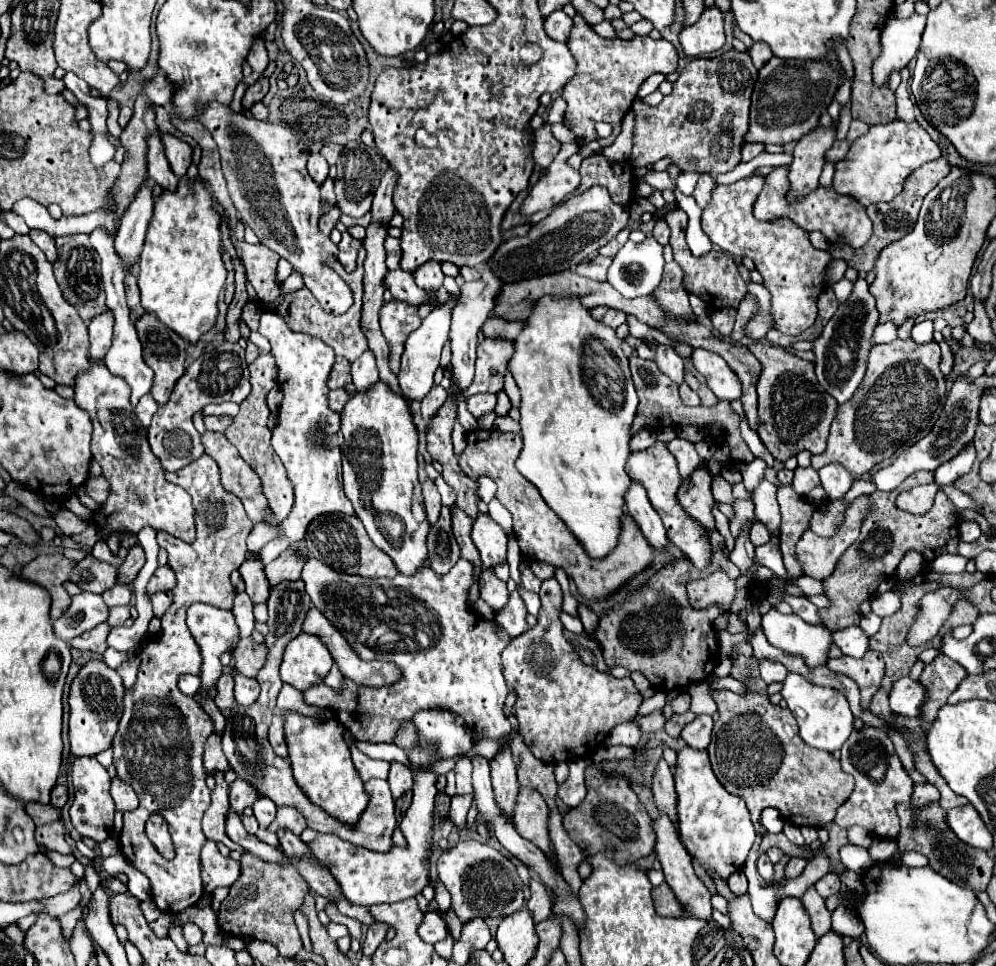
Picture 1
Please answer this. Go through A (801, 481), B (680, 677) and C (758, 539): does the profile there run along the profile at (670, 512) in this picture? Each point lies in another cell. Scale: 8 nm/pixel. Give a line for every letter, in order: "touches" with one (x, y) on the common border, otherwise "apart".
A: apart
B: touches (697, 567)
C: apart

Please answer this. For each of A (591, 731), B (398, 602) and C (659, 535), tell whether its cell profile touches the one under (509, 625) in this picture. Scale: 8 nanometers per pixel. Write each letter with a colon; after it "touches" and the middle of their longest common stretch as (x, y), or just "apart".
A: touches (521, 633)
B: touches (501, 629)
C: apart

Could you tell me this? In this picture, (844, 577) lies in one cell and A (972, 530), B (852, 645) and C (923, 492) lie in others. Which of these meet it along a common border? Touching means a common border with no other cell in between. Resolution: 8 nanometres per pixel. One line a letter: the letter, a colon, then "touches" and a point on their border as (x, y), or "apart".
A: touches (958, 533)
B: touches (845, 627)
C: touches (908, 490)

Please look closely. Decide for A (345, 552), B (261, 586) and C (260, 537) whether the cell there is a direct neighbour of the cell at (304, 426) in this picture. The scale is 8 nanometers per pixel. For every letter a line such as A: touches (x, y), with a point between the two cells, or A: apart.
A: touches (321, 515)
B: touches (261, 560)
C: touches (270, 540)

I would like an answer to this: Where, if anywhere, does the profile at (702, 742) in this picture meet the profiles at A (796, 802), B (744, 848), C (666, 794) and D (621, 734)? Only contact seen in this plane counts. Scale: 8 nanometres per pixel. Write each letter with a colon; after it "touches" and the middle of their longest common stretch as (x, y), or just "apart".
A: touches (710, 736)
B: touches (695, 748)
C: apart
D: apart

